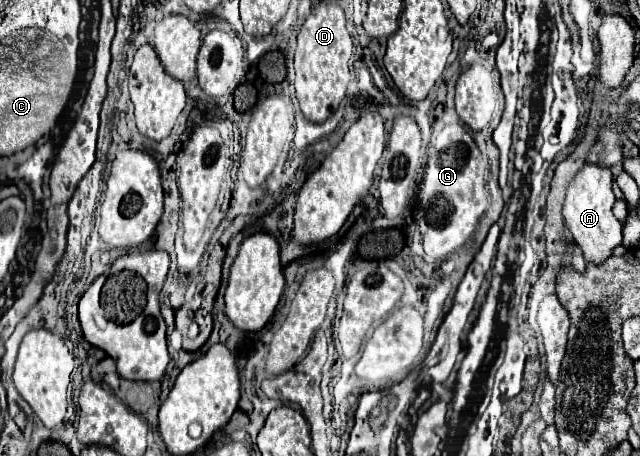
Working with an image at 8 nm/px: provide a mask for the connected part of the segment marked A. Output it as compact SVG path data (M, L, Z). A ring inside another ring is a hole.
M584 164L566 188L564 200L564 224L572 232L574 242L582 248L588 262L602 262L612 254L612 248L622 244L622 224L614 218L614 192L612 170L598 164Z

